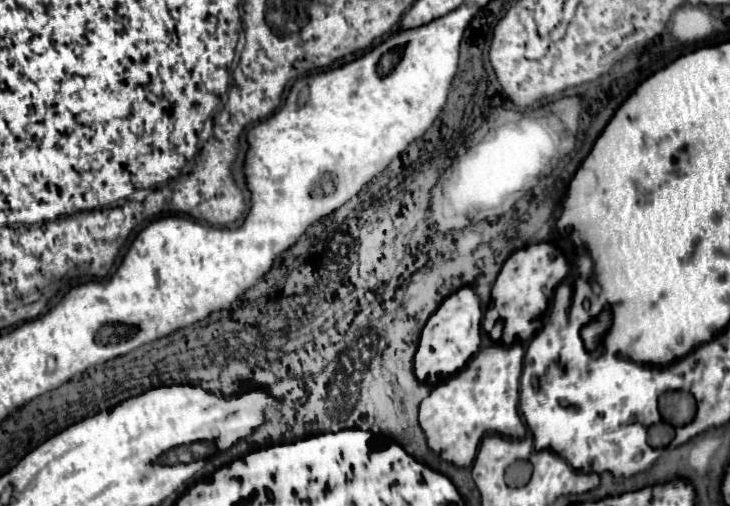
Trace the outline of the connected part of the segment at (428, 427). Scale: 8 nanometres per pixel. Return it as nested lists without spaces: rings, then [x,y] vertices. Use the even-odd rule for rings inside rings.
[[[489,345],[475,353],[467,365],[435,385],[421,401],[418,420],[427,435],[429,447],[445,461],[467,467],[473,463],[481,437],[489,433],[507,435],[513,439],[525,437],[527,429],[519,415],[519,379],[523,371],[525,349],[515,345]]]

